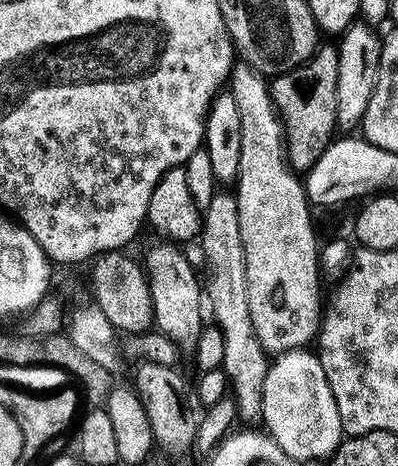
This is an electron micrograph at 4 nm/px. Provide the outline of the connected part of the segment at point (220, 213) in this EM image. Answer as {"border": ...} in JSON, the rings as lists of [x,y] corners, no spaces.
{"border":[[[217,192],[202,213],[202,242],[204,241],[204,253],[208,256],[208,265],[212,268],[212,282],[206,285],[206,297],[209,302],[212,300],[211,316],[212,313],[216,316],[215,324],[225,336],[226,351],[222,369],[228,375],[239,416],[243,420],[245,417],[248,423],[256,423],[252,421],[259,422],[264,411],[264,388],[270,368],[270,357],[265,353],[254,331],[248,302],[246,255],[242,243],[240,212],[235,196],[231,192],[228,193]]]}

